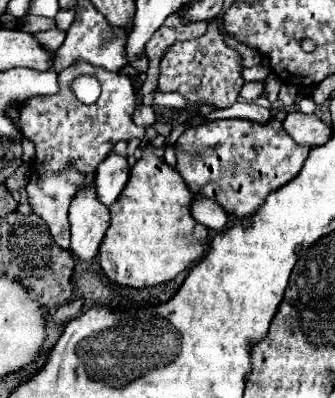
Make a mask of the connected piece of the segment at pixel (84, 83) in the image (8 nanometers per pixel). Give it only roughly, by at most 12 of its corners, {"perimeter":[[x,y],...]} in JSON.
{"perimeter":[[79,76],[73,88],[77,100],[93,104],[99,82],[93,76]]}

